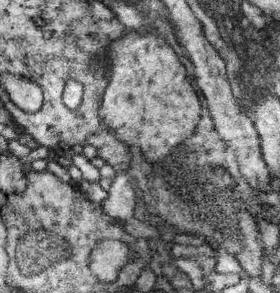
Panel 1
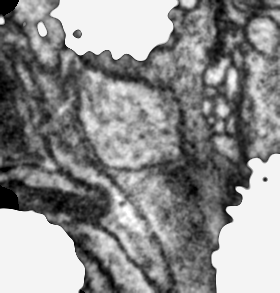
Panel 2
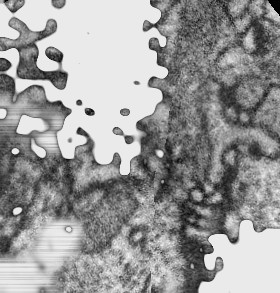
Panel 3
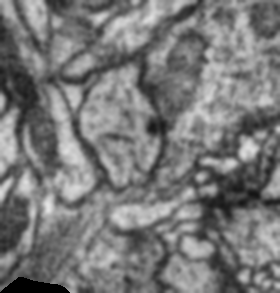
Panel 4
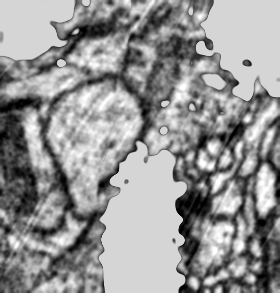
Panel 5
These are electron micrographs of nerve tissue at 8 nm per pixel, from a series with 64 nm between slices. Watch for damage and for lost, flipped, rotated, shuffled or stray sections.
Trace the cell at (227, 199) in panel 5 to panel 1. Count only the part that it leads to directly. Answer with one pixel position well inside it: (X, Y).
(9, 177)

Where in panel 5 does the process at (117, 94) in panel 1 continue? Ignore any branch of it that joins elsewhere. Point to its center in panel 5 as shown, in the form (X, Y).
(97, 150)

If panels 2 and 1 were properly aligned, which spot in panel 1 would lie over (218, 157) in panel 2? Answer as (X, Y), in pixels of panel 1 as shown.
(133, 204)

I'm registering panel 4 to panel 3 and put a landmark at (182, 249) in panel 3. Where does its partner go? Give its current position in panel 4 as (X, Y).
(249, 113)

